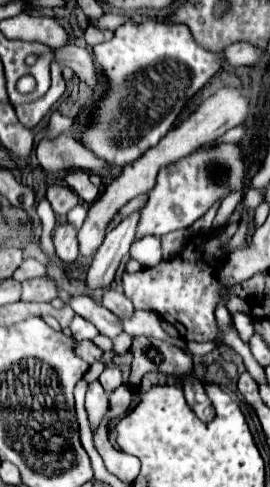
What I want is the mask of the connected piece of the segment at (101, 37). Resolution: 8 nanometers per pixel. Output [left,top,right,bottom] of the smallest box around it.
[84,26,114,46]

